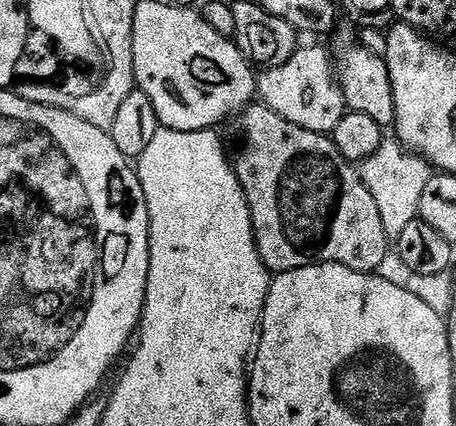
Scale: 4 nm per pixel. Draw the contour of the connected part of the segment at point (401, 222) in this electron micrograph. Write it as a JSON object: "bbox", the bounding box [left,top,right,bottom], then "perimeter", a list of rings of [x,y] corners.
{"bbox":[360,139,435,238],"perimeter":[[[386,139],[360,165],[361,181],[371,190],[371,198],[375,198],[375,206],[379,206],[379,218],[383,218],[383,230],[391,238],[396,238],[407,230],[407,226],[418,219],[417,207],[423,198],[423,189],[435,174],[429,161],[409,151],[400,140]]]}

